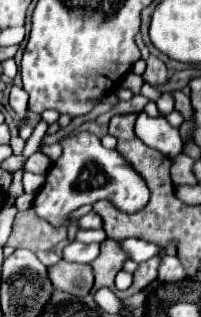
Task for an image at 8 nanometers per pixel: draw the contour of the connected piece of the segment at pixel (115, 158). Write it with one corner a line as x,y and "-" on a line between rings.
89,132
65,138
61,142
63,154
53,164
51,178
37,192
33,208
37,216
47,220
51,226
69,226
69,216
85,204
95,204
97,200
111,200
123,212
137,212
149,202
149,188
145,180
121,158
119,152
101,146
101,140

